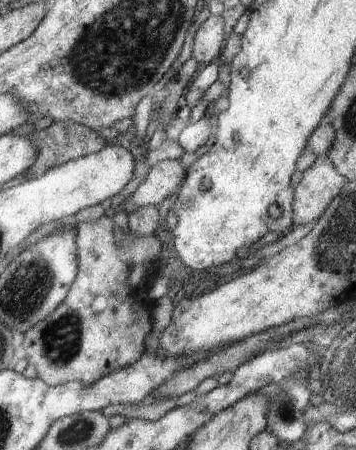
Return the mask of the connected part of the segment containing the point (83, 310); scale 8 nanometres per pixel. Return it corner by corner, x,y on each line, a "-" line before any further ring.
100,216
93,222
80,222
75,224
75,244
76,244
76,257
77,257
77,270
74,281
70,284
68,293
64,299
58,304
56,309
53,309
44,319
41,319
36,325
33,325
28,331
23,333
22,347
24,349
25,357
28,364
32,364
37,371
37,377
49,386
55,386
69,381
81,381
82,383
89,384
114,371
115,369
130,365
134,363
142,354
145,349
144,336
148,333
151,326
151,317
149,309
152,305
152,300
146,294
150,288
153,279
157,275
157,270
162,261
162,251
160,241
154,236
135,236
130,233
123,237
120,243
114,241
114,227
112,221
108,216

